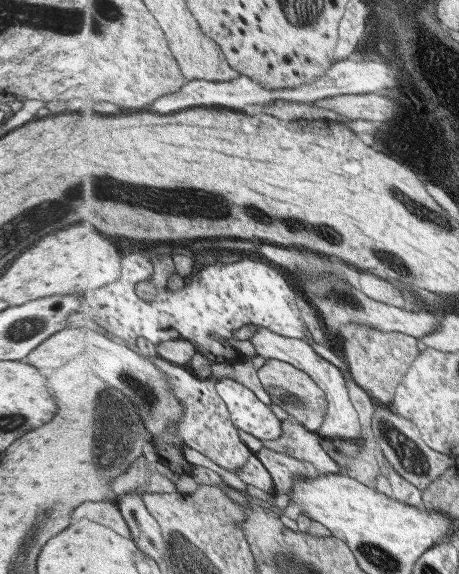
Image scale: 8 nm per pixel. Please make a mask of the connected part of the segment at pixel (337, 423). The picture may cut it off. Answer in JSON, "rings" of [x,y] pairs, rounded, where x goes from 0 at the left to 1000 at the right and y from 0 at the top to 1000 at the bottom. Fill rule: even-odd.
{"rings":[[[564,568],[560,580],[547,587],[547,598],[551,598],[558,608],[558,617],[573,624],[610,625],[634,632],[634,636],[673,652],[708,679],[710,690],[715,692],[715,713],[708,737],[688,754],[708,765],[736,763],[745,767],[773,765],[786,758],[782,720],[778,720],[778,713],[773,713],[769,702],[765,702],[760,678],[756,678],[756,671],[752,671],[756,664],[752,664],[743,643],[730,639],[725,632],[717,632],[712,625],[704,625],[699,618],[691,618],[691,611],[686,611],[667,592],[617,587],[573,568]]]}

